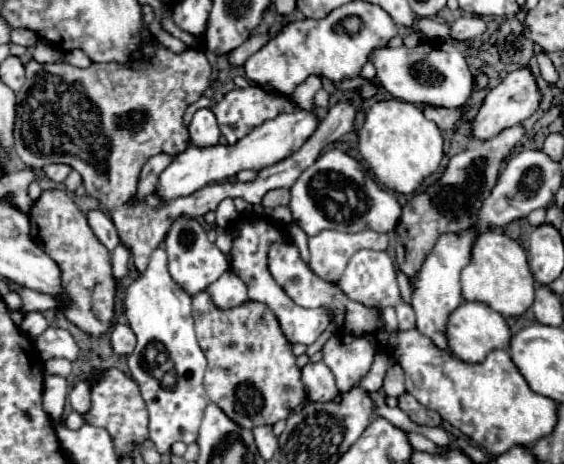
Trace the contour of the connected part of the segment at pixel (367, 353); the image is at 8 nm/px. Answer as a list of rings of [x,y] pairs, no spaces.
[[[333,334],[321,348],[321,354],[335,376],[339,392],[349,392],[365,374],[369,374],[375,358],[375,350],[365,338],[349,334]]]

